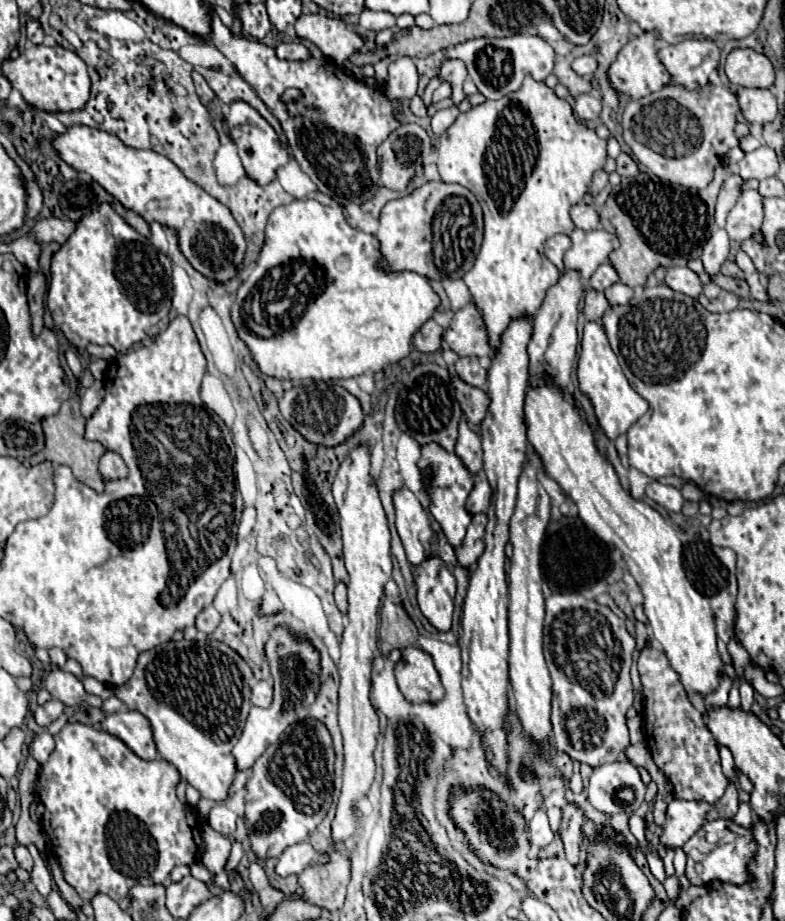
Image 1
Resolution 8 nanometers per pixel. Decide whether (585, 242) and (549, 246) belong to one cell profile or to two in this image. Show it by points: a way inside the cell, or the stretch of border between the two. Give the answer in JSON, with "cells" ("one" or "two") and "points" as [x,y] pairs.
{"cells":"two","points":[[565,270],[563,264],[563,256],[564,253],[571,247],[571,239],[569,237]]}

